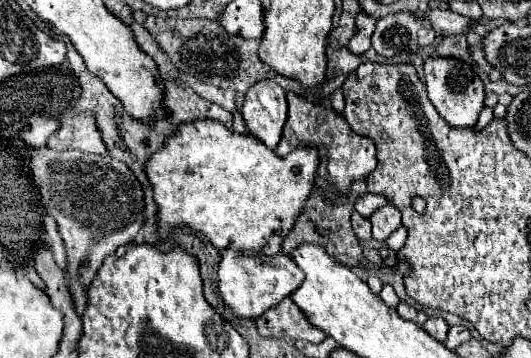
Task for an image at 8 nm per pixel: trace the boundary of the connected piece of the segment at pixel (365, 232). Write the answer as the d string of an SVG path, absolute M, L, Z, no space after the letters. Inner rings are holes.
M353 211L351 223L353 223L353 231L355 231L359 241L371 241L371 223L369 223L369 219L365 219L357 211Z

